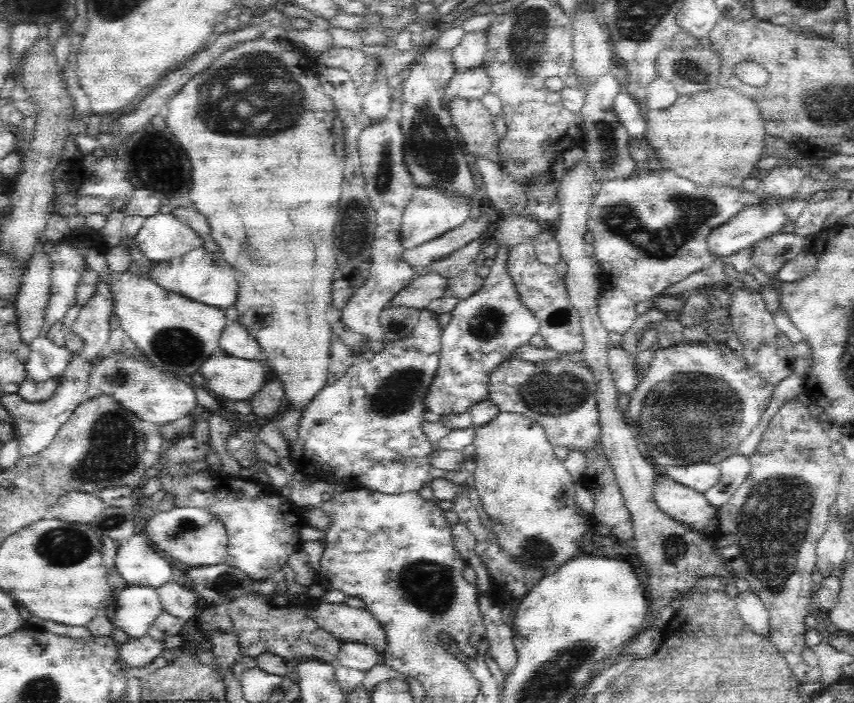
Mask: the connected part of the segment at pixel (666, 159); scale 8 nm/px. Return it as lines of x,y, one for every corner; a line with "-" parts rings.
725,86
716,90
700,92
700,96
680,96
666,110
646,111
645,139
654,149
654,156
662,168
674,171
680,178
690,180
696,186
724,186
742,188
742,182
752,176
760,154
765,150
765,122
760,118
756,103
748,100
744,94
734,92

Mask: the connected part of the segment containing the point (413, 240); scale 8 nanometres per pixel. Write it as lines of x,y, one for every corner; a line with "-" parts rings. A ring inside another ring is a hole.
415,188
401,220
401,245
405,250
416,248
453,228
462,226
470,218
470,204
467,204
463,198
449,196
433,188

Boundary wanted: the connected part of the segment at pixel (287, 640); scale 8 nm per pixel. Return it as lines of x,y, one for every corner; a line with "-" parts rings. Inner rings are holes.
240,595
227,603
224,608
228,611
231,620
231,632
237,636
239,644
239,653
235,658
235,664
240,664
240,660
244,660
244,658
258,658
264,652
270,652
270,654
280,656
285,660
299,660
299,662
302,660
315,660
326,664
337,662
338,653
344,642
322,630
315,619
306,615
306,609
300,608
298,605
278,607
271,602
270,597
264,600
264,597
256,597
256,595

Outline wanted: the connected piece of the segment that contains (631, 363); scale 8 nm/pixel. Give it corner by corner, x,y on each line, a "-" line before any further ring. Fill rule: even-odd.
618,343
609,349
608,360
617,390
630,396
639,388
642,380
642,368
638,364
637,355
634,355
632,349
624,349

